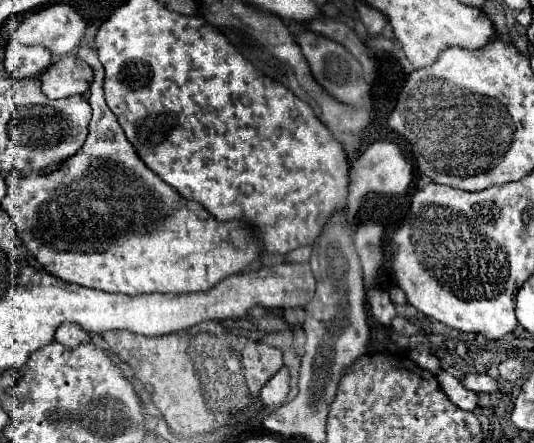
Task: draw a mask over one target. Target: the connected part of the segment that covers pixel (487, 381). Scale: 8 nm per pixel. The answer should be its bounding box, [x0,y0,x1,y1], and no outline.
[460,374,496,392]

